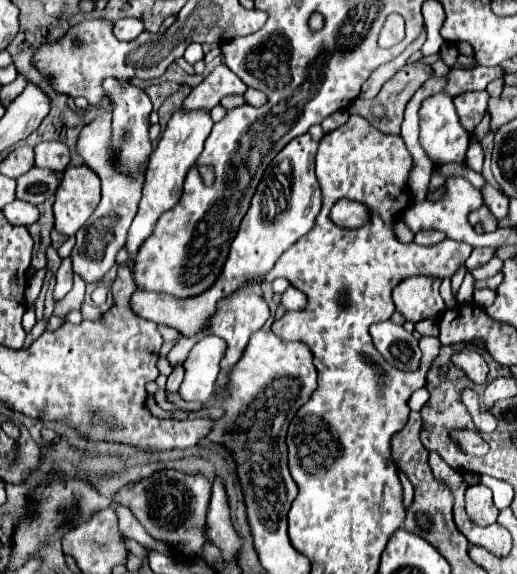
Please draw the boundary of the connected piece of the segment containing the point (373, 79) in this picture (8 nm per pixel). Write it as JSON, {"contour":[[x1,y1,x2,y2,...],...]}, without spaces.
{"contour":[[425,27,420,36,409,45,404,52,392,61,380,65,369,76,369,78,363,83,360,97,364,99,371,99,375,97,382,85,390,79,397,71,399,71,406,63,408,58,416,51,420,50,426,40]]}

